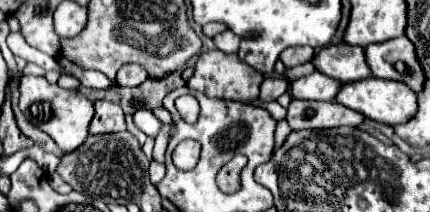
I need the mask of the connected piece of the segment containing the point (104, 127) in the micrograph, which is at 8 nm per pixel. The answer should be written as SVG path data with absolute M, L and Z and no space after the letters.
M94 101L94 119L90 123L88 133L90 135L104 135L104 133L116 133L126 129L124 111L120 105L112 101Z

